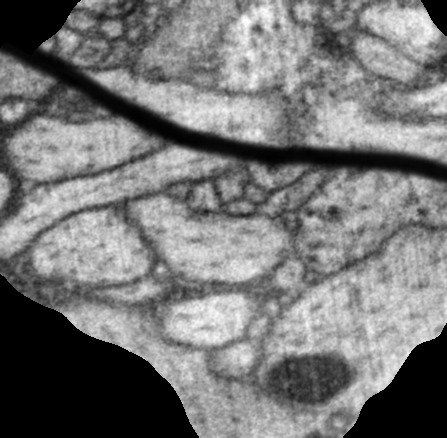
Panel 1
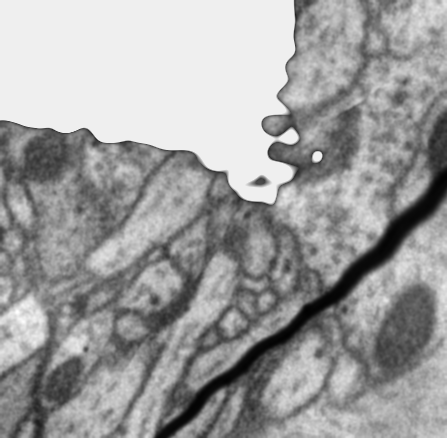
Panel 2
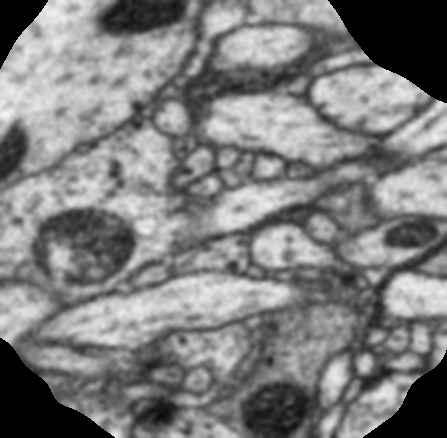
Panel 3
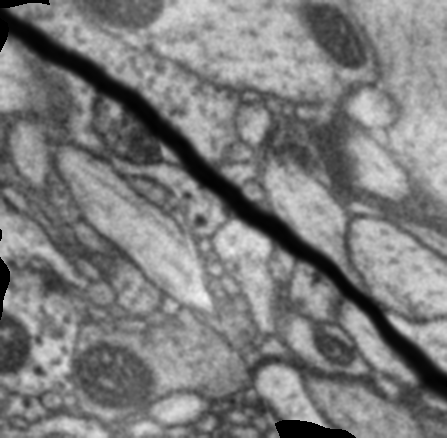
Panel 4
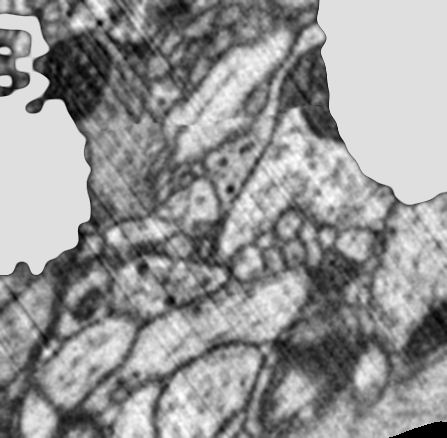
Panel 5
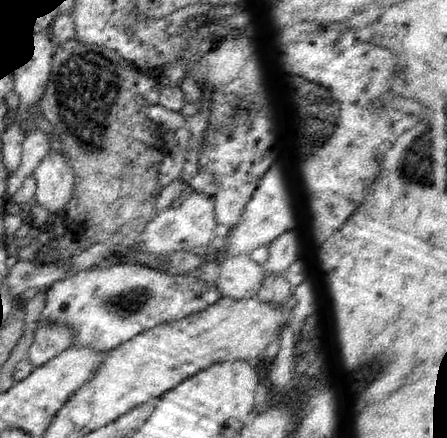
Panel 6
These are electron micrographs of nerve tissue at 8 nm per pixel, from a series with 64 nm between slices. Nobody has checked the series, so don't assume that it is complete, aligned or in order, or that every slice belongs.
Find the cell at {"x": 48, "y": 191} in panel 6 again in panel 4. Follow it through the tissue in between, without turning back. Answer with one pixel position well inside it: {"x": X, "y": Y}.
{"x": 178, "y": 408}

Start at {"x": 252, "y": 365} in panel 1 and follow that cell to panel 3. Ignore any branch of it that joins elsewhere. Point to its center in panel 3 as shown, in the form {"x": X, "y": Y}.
{"x": 220, "y": 15}

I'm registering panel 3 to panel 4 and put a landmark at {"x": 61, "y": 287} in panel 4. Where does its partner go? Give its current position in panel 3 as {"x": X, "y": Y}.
{"x": 173, "y": 403}

